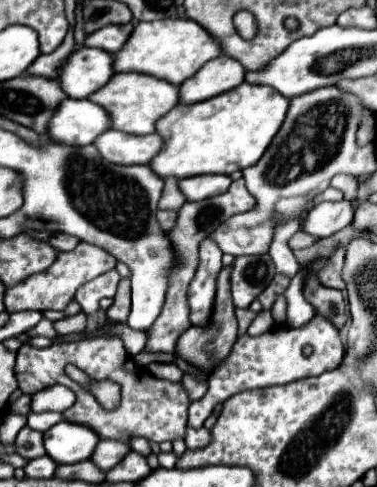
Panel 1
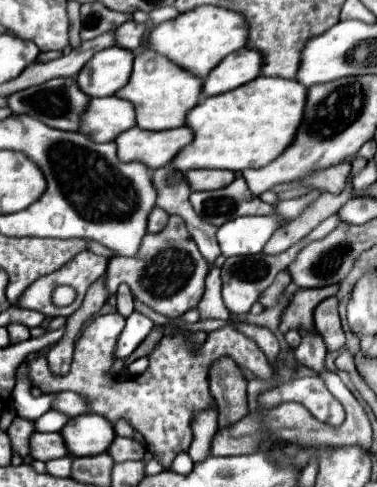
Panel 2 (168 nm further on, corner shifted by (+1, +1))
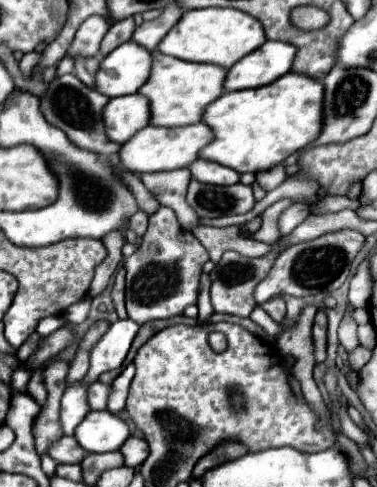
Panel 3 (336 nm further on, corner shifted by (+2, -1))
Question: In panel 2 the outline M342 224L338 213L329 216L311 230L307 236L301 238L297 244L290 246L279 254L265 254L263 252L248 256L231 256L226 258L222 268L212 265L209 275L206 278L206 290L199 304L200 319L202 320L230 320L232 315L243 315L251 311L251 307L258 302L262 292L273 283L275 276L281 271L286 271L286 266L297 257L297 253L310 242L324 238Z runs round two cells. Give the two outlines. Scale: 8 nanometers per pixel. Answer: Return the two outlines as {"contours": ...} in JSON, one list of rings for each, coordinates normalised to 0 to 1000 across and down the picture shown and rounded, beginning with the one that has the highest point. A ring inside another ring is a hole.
{"contours":[[[[897,437],[873,444],[865,452],[857,452],[851,460],[844,460],[838,468],[825,472],[814,485],[798,489],[788,501],[769,505],[761,513],[740,522],[703,522],[698,517],[658,526],[613,526],[599,530],[584,559],[589,575],[589,620],[597,626],[597,634],[607,637],[610,647],[645,647],[666,639],[666,630],[684,620],[684,612],[695,600],[724,581],[729,567],[745,556],[759,556],[759,546],[767,546],[769,538],[788,528],[788,520],[822,497],[859,489],[873,483],[881,472],[889,472],[899,460],[907,460],[905,448]]],[[[562,544],[554,565],[546,571],[546,595],[528,624],[523,624],[523,637],[528,637],[531,655],[536,657],[610,657],[610,641],[597,634],[597,626],[589,620],[586,595],[589,575],[584,569],[586,552]]]]}

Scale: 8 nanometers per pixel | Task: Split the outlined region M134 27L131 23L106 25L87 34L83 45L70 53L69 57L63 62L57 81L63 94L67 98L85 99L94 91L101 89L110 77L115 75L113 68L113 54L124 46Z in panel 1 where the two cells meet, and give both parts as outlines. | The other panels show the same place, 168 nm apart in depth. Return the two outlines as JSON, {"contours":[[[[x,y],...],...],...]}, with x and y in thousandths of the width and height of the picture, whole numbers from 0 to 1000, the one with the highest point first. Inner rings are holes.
{"contours":[[[[347,47],[281,51],[231,70],[220,94],[271,101],[284,109],[310,109],[329,94],[355,55]]],[[[218,92],[172,121],[151,166],[178,201],[225,203],[302,154],[300,111]]]]}

